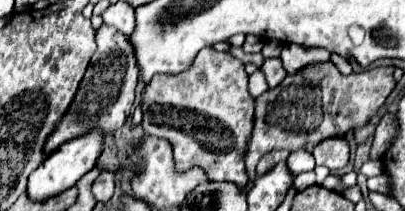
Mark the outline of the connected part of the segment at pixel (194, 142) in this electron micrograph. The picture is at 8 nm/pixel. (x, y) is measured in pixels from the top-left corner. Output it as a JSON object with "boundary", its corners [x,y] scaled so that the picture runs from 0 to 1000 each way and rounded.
{"boundary":[[[499,227],[499,237],[489,246],[489,265],[479,275],[479,294],[474,294],[474,313],[469,313],[464,332],[454,332],[454,341],[444,341],[444,351],[390,351],[390,360],[380,360],[380,370],[365,389],[365,408],[356,417],[356,436],[351,436],[351,540],[356,540],[356,559],[351,559],[351,607],[356,607],[360,645],[405,654],[405,664],[415,664],[415,673],[425,682],[430,777],[435,777],[430,796],[435,796],[435,815],[459,815],[464,796],[489,787],[489,796],[499,796],[499,806],[504,806],[504,825],[509,825],[514,863],[578,863],[578,872],[583,872],[588,891],[598,891],[598,900],[612,882],[617,844],[612,844],[612,825],[607,825],[602,739],[607,739],[612,664],[617,664],[617,635],[622,635],[627,464],[622,464],[622,455],[617,455],[617,436],[612,436],[612,351],[602,341],[602,303],[598,303],[593,284],[583,284],[568,246],[533,246],[528,227]]]}

